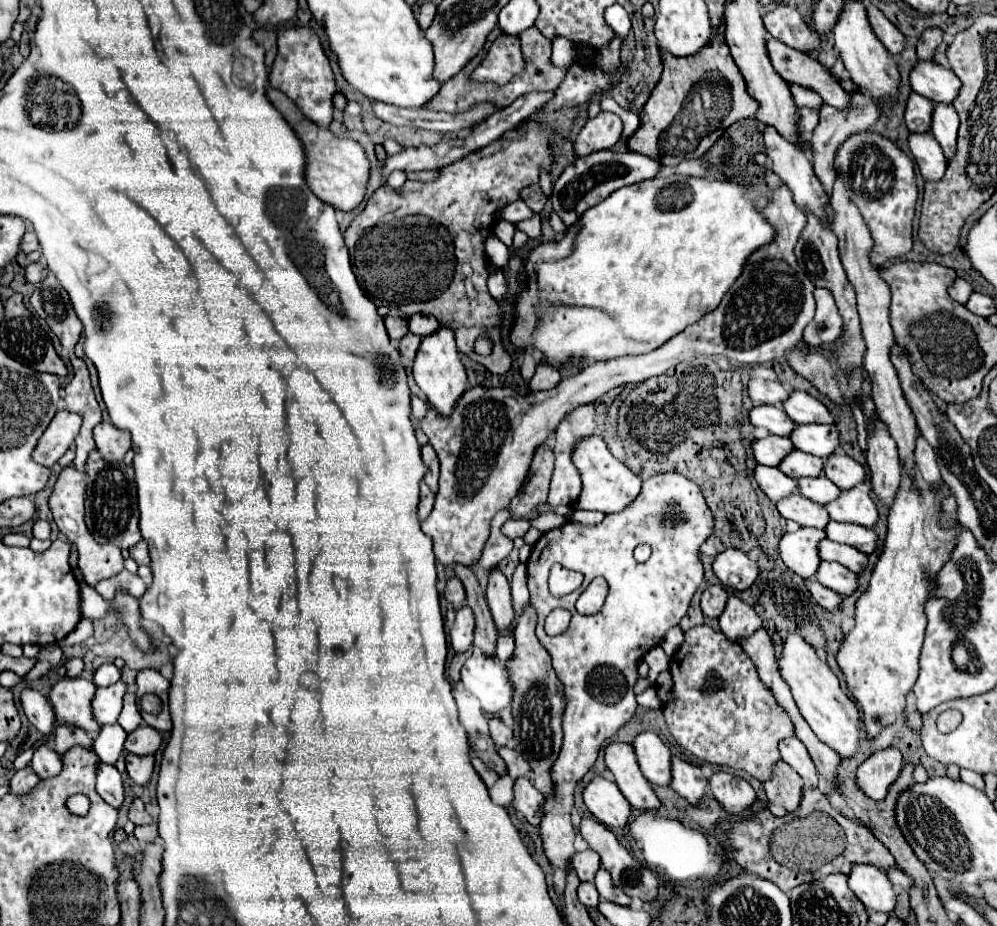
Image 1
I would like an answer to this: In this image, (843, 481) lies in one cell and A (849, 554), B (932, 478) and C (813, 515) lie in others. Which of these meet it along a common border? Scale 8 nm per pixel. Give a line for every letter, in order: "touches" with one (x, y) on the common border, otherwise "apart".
A: apart
B: apart
C: apart

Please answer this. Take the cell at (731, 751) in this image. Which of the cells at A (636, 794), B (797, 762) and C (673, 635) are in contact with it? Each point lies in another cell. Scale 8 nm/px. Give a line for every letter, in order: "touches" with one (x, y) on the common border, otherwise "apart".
A: apart
B: touches (778, 745)
C: touches (679, 645)

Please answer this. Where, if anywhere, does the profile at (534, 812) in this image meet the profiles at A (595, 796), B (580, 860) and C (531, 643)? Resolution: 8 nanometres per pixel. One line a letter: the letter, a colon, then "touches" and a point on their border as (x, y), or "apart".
A: apart
B: apart
C: touches (536, 787)

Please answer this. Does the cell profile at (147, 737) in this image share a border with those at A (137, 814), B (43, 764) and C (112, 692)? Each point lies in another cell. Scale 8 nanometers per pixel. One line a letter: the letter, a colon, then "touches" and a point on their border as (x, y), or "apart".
A: apart
B: apart
C: apart

